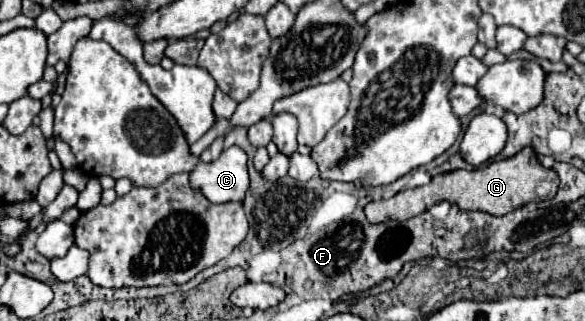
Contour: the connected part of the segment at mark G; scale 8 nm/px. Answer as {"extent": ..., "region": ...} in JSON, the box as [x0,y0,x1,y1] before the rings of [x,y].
{"extent":[365,148,559,224],"region":[[[523,148],[513,158],[491,162],[485,168],[477,168],[471,172],[453,170],[447,174],[439,174],[425,186],[401,190],[399,194],[395,194],[389,200],[369,202],[365,206],[365,214],[367,214],[367,220],[373,224],[381,224],[387,220],[407,220],[407,218],[413,218],[415,214],[421,214],[423,210],[431,208],[433,204],[447,200],[451,204],[457,204],[461,210],[481,210],[481,212],[493,214],[493,216],[503,216],[519,206],[525,206],[527,202],[539,202],[539,200],[553,198],[557,194],[557,188],[559,188],[559,178],[555,174],[555,170],[543,168],[537,160],[537,154],[531,148]]]}

